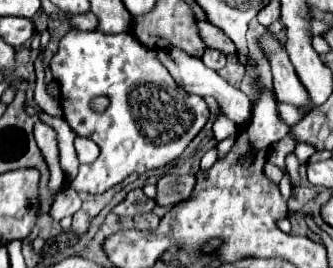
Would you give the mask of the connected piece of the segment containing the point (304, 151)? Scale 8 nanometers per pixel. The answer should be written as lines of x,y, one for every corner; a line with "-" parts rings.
298,143
295,147
294,154
298,158
300,164
305,164
311,155
316,152
316,149
309,145

